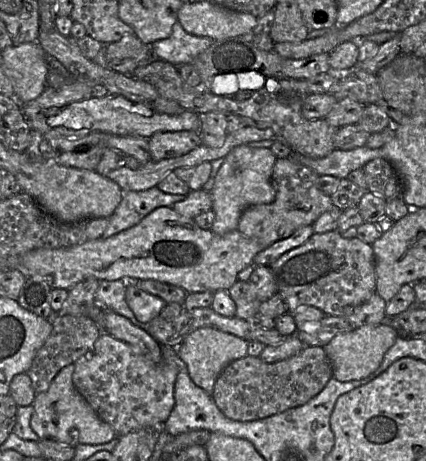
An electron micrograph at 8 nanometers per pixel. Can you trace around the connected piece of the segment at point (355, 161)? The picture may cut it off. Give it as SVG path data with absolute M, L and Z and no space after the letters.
M362 146L351 150L334 149L327 156L318 159L298 153L292 153L289 158L313 169L319 176L331 175L338 179L344 179L351 171L362 168L369 161L385 158L385 153L381 147L371 149Z

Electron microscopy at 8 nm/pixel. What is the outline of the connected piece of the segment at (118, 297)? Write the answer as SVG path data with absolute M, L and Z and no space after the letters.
M126 280L100 281L95 293L96 301L104 309L112 310L126 317L133 324L146 331L147 323L139 322L126 302L125 294L127 284L128 281Z

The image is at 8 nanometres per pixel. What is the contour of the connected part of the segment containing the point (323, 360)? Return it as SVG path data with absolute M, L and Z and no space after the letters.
M305 346L296 355L275 363L247 355L230 362L222 370L212 397L229 419L244 422L259 420L307 403L322 391L331 377L332 366L321 346Z

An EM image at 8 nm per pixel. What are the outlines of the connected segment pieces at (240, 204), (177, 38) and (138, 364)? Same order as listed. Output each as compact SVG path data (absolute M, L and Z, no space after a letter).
M247 145L237 146L226 155L210 191L212 211L215 213L211 230L215 234L223 235L237 230L240 217L246 208L274 201L275 190L271 176L276 159L270 148L254 148Z
M177 21L172 27L170 37L156 41L149 47L153 58L169 62L177 67L191 64L202 52L207 50L214 40L187 33Z
M103 332L92 348L78 358L74 365L72 381L75 388L99 418L112 426L117 437L141 429L158 431L163 428L175 405L174 388L178 375L175 363L163 360L160 364L154 364L137 354L127 343Z

